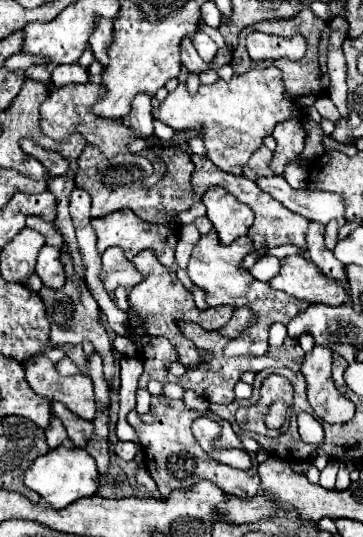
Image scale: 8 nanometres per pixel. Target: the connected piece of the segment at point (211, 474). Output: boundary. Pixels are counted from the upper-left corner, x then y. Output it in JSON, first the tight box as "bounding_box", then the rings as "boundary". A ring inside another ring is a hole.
{"bounding_box":[128,396,260,500],"boundary":[[[154,396],[152,398],[152,412],[156,414],[154,424],[144,424],[140,420],[140,414],[132,410],[128,414],[130,426],[136,430],[138,440],[142,442],[144,448],[144,458],[146,458],[146,468],[154,482],[158,484],[160,496],[168,496],[168,492],[174,492],[176,488],[192,488],[192,484],[200,480],[210,480],[216,484],[220,490],[224,490],[226,496],[236,496],[242,500],[250,500],[252,496],[260,494],[260,476],[258,476],[258,462],[256,454],[250,452],[252,456],[252,468],[248,470],[238,470],[232,466],[226,466],[222,462],[216,462],[210,454],[202,450],[202,446],[196,442],[190,424],[198,416],[206,416],[204,412],[190,410],[184,406],[182,400],[170,400],[166,396]]]}

